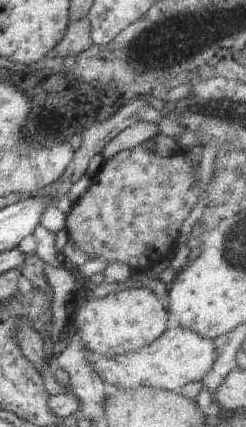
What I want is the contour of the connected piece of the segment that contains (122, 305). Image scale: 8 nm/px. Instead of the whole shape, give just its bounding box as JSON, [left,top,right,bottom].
[74,287,169,355]

